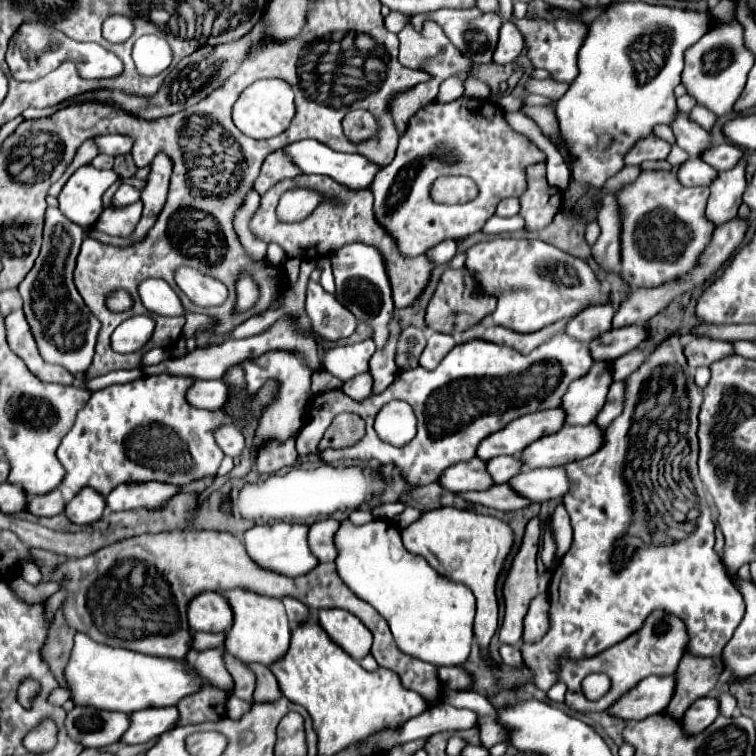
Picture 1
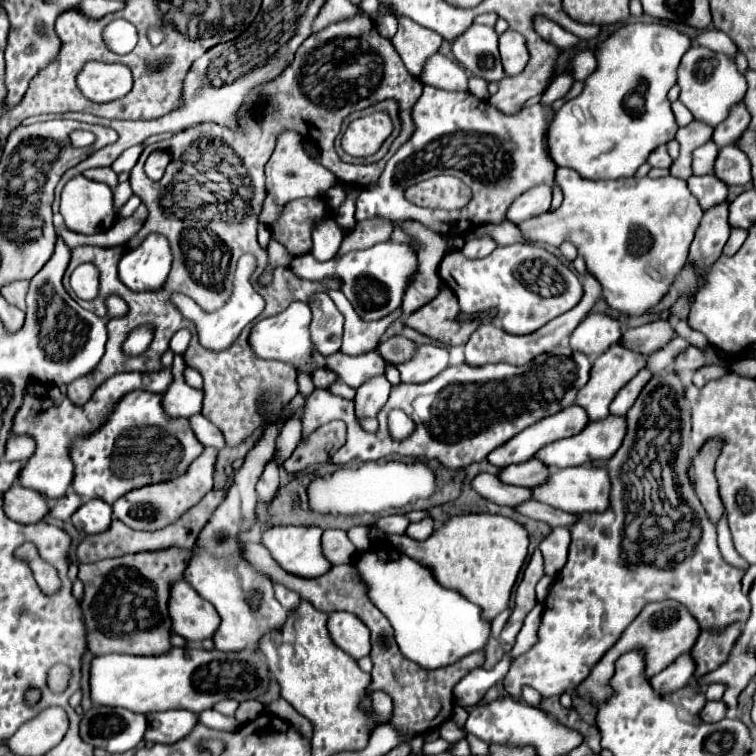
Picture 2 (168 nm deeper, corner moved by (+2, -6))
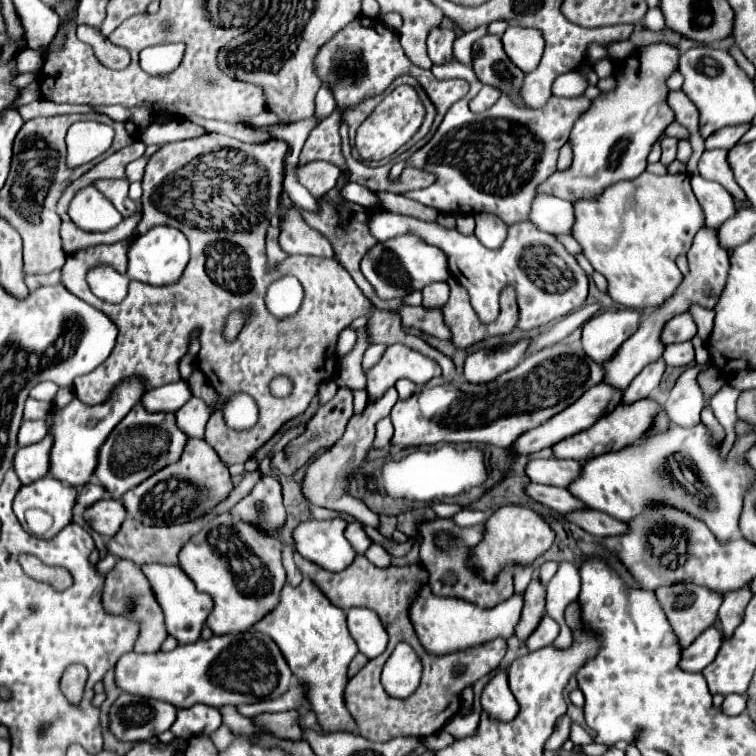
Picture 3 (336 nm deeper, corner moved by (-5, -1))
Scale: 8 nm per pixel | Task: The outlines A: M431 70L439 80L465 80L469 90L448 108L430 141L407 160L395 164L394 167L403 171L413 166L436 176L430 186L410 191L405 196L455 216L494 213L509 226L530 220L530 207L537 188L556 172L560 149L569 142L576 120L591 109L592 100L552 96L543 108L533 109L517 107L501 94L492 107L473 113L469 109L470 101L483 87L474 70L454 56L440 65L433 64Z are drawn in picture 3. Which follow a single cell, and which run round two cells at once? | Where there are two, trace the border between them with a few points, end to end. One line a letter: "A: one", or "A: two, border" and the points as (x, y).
A: one

